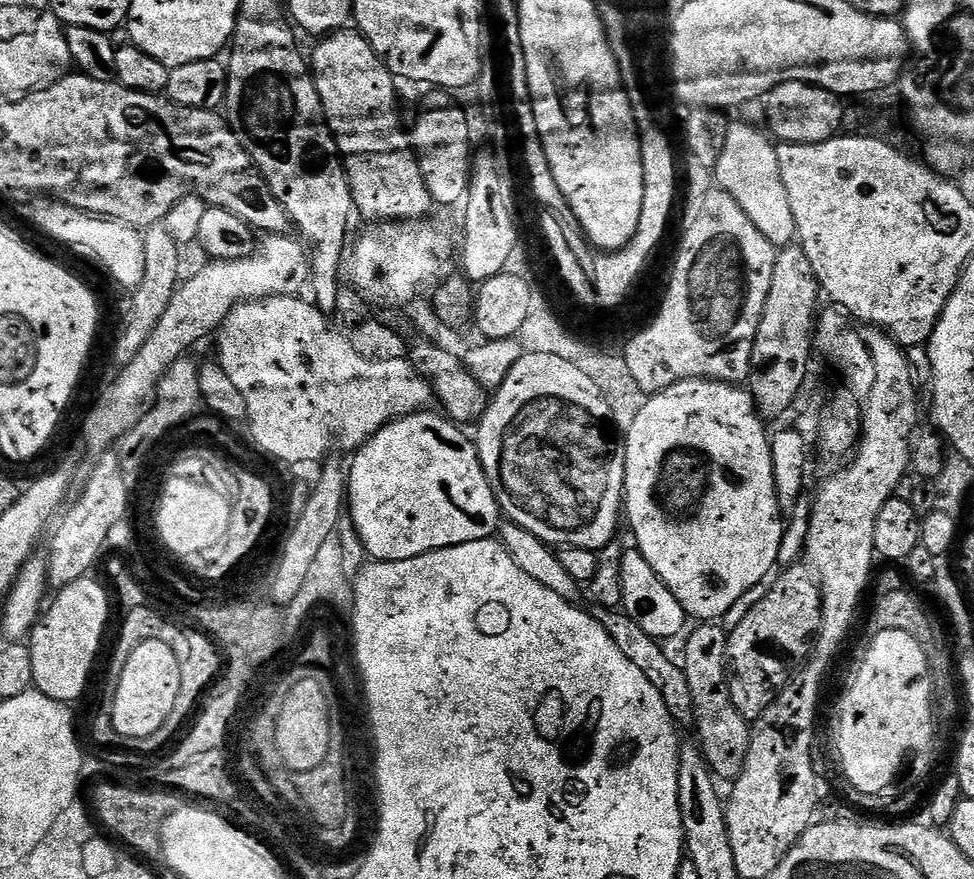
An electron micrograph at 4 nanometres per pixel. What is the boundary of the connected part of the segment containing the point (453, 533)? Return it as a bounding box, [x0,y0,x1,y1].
[346,410,502,562]

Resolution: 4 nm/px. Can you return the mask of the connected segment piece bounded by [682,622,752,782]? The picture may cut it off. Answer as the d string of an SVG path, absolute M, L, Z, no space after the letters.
M700 622L692 633L687 633L682 667L690 686L695 716L694 731L700 735L698 747L703 752L712 775L721 781L735 782L746 766L746 754L750 750L752 728L749 721L734 710L734 702L728 693L728 637L716 622Z

